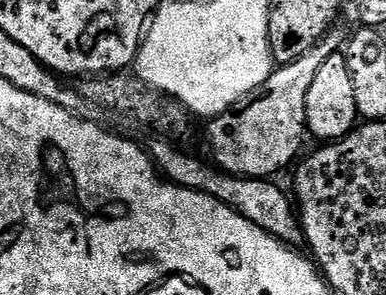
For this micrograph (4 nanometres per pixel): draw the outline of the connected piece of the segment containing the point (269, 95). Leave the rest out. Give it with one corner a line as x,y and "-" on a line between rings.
335,27
323,37
312,51
308,51
300,59
287,65
278,65
270,78
263,83
257,94
251,96
241,107
213,118
210,124
210,149
214,152
213,164
221,172
233,177
265,178
270,179
281,171
285,165
295,164
294,156
302,149
302,136
307,136
306,128
306,96
308,87
312,87
312,79
316,79
316,71
327,61
331,55
339,52
347,44
348,33
341,27

